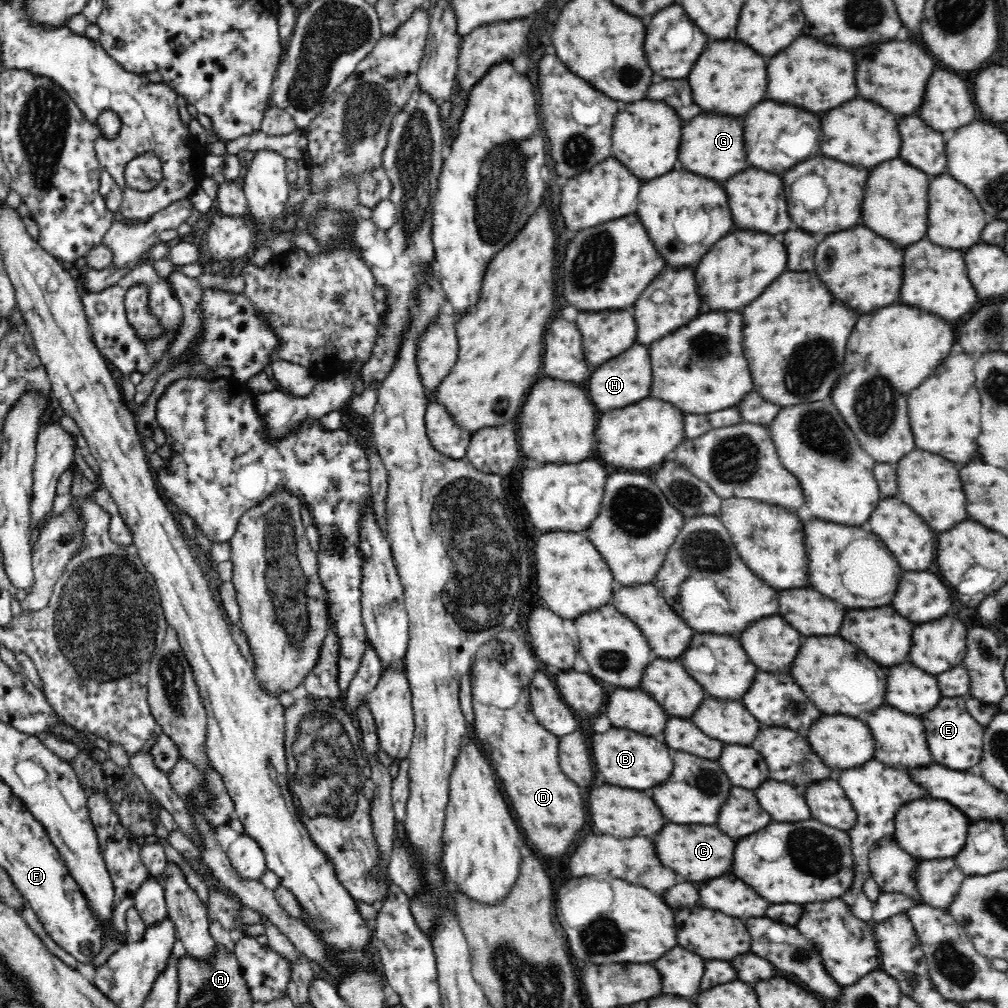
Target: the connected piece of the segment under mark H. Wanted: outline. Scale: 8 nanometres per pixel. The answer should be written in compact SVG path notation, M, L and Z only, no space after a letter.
M638 342L634 343L628 352L598 366L588 384L588 392L592 394L592 402L596 402L598 410L614 410L630 406L632 402L651 396L650 388L652 388L652 368L650 368L648 344L644 346Z

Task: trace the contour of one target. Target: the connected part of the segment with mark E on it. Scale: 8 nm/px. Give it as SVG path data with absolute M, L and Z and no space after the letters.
M942 698L940 706L936 706L936 710L930 710L922 718L924 718L924 726L928 726L928 744L930 744L934 762L950 770L968 770L980 762L985 726L964 708L964 702L956 704L954 698Z

